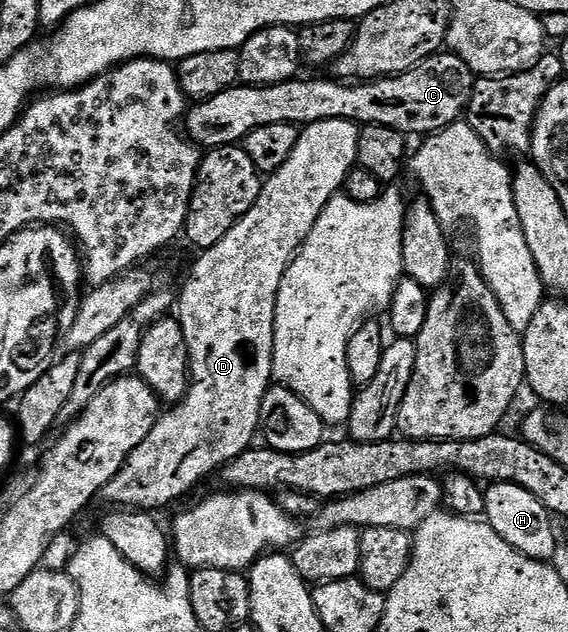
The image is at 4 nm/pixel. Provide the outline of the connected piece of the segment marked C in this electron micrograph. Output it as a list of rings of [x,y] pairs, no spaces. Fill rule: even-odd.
[[[440,53],[428,55],[413,69],[402,71],[400,75],[388,75],[385,79],[303,78],[296,77],[272,87],[236,85],[225,89],[225,93],[217,93],[217,97],[196,102],[185,116],[186,134],[192,143],[203,149],[233,147],[242,144],[245,136],[253,133],[253,129],[261,129],[261,125],[294,123],[302,129],[317,121],[344,119],[363,127],[385,125],[402,131],[407,137],[426,137],[464,118],[477,77],[461,57]]]

